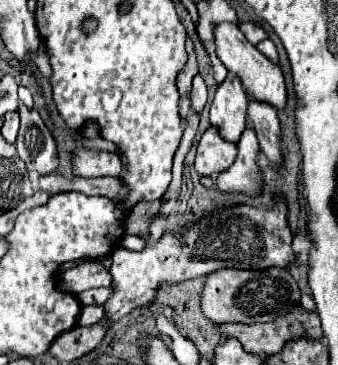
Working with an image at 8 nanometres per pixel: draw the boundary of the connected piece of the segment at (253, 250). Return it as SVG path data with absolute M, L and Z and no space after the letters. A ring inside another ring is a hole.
M279 199L277 207L271 211L257 207L233 207L227 211L213 213L189 231L165 233L155 245L147 245L141 253L121 247L113 251L113 265L109 269L113 277L111 283L113 297L109 297L109 301L103 305L105 309L103 323L111 327L133 307L151 303L155 299L155 289L165 281L185 281L225 267L231 269L267 269L275 265L287 267L291 261L295 261L291 241L293 235L287 227L287 207L285 201ZM191 261L201 261L205 263L205 267L201 267L201 271L191 271Z

